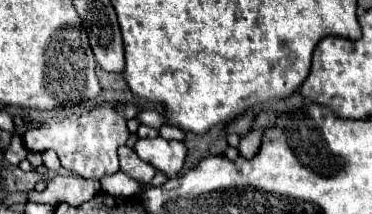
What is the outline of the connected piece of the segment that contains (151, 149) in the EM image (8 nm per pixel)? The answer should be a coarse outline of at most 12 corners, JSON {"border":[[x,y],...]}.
{"border":[[139,139],[135,153],[167,177],[185,163],[187,145]]}

